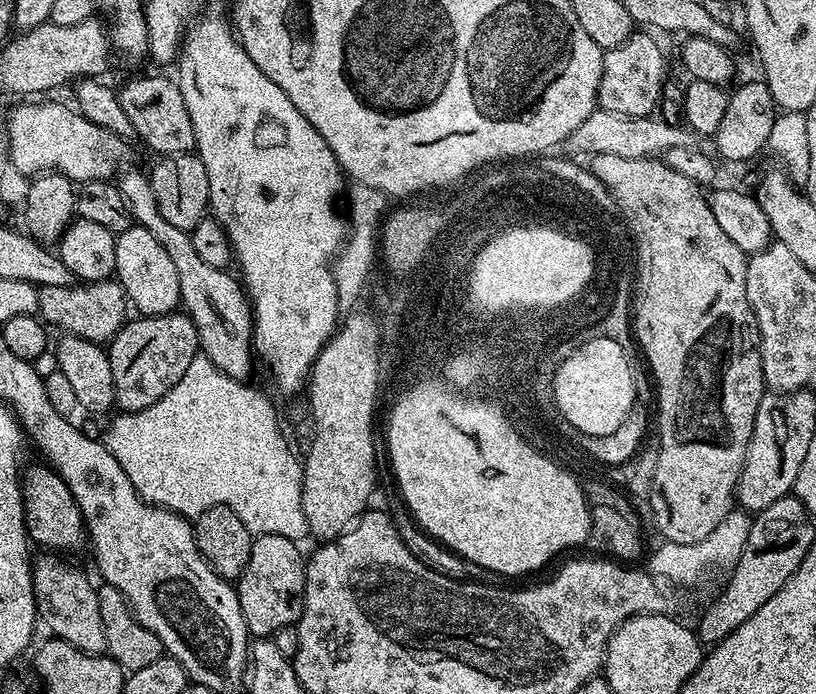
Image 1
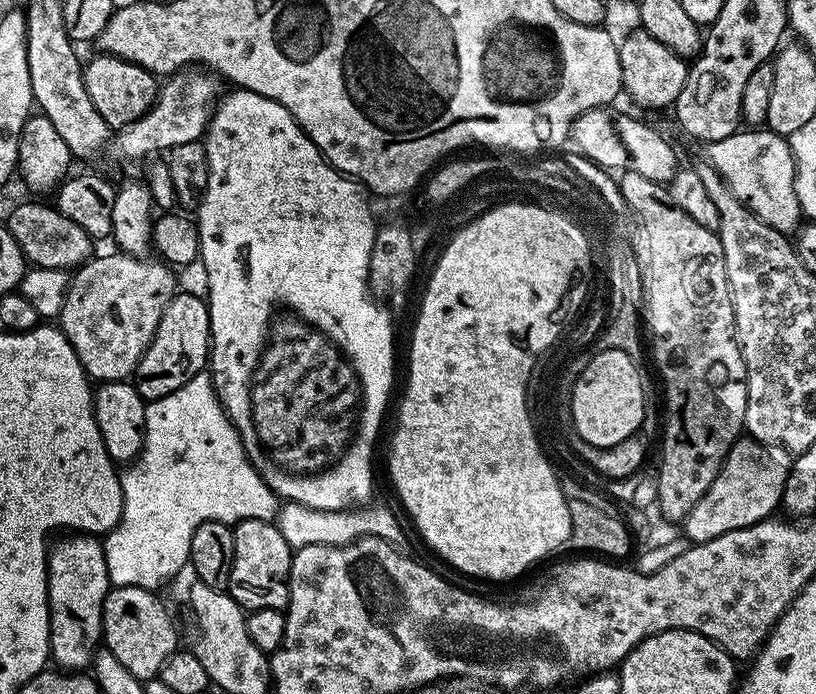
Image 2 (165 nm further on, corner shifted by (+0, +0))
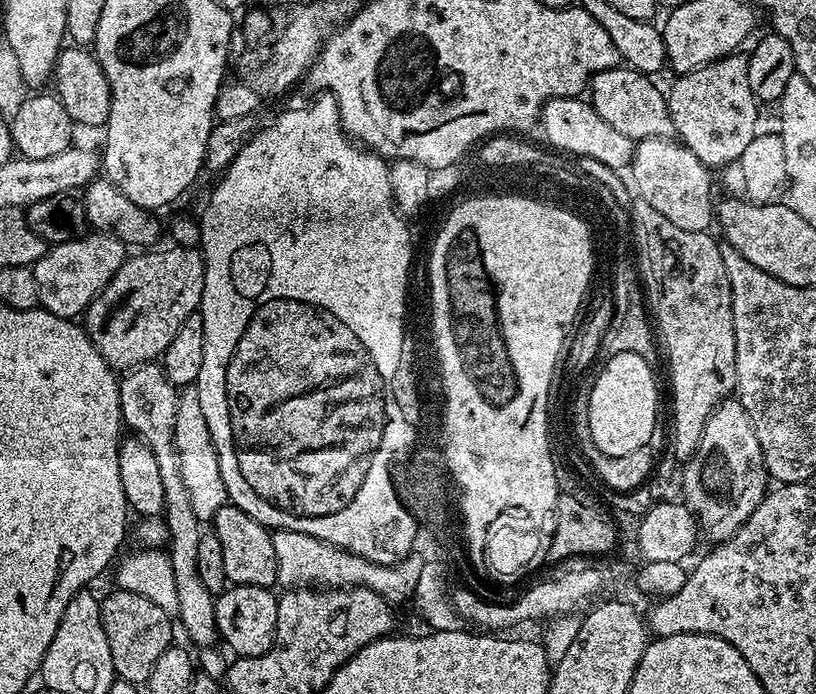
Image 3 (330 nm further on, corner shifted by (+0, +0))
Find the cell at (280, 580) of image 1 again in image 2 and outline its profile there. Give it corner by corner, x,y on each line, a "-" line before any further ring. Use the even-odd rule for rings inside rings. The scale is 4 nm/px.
240,520
232,528
234,534
234,566
230,570
227,594
248,612
284,610
288,606
290,566
293,548
270,520

